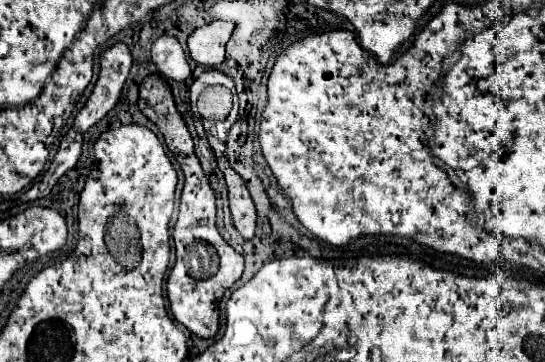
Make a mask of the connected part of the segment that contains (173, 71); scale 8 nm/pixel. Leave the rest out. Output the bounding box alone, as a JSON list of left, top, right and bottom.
[152,35,190,81]

